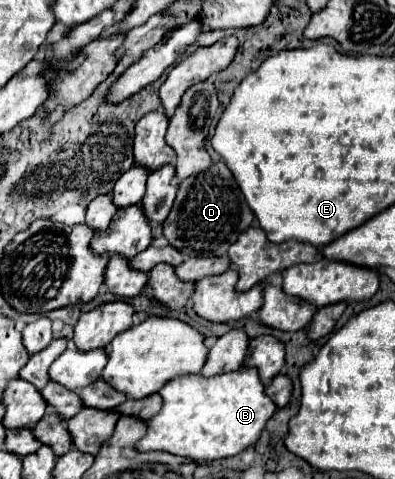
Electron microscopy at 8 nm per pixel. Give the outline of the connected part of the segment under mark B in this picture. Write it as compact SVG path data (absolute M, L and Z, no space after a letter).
M242 367L224 375L202 377L182 375L160 389L164 407L148 421L144 439L136 443L138 451L170 451L194 459L196 463L214 461L238 455L258 441L270 417L276 413L276 403L266 395L266 385L260 381L258 371Z

